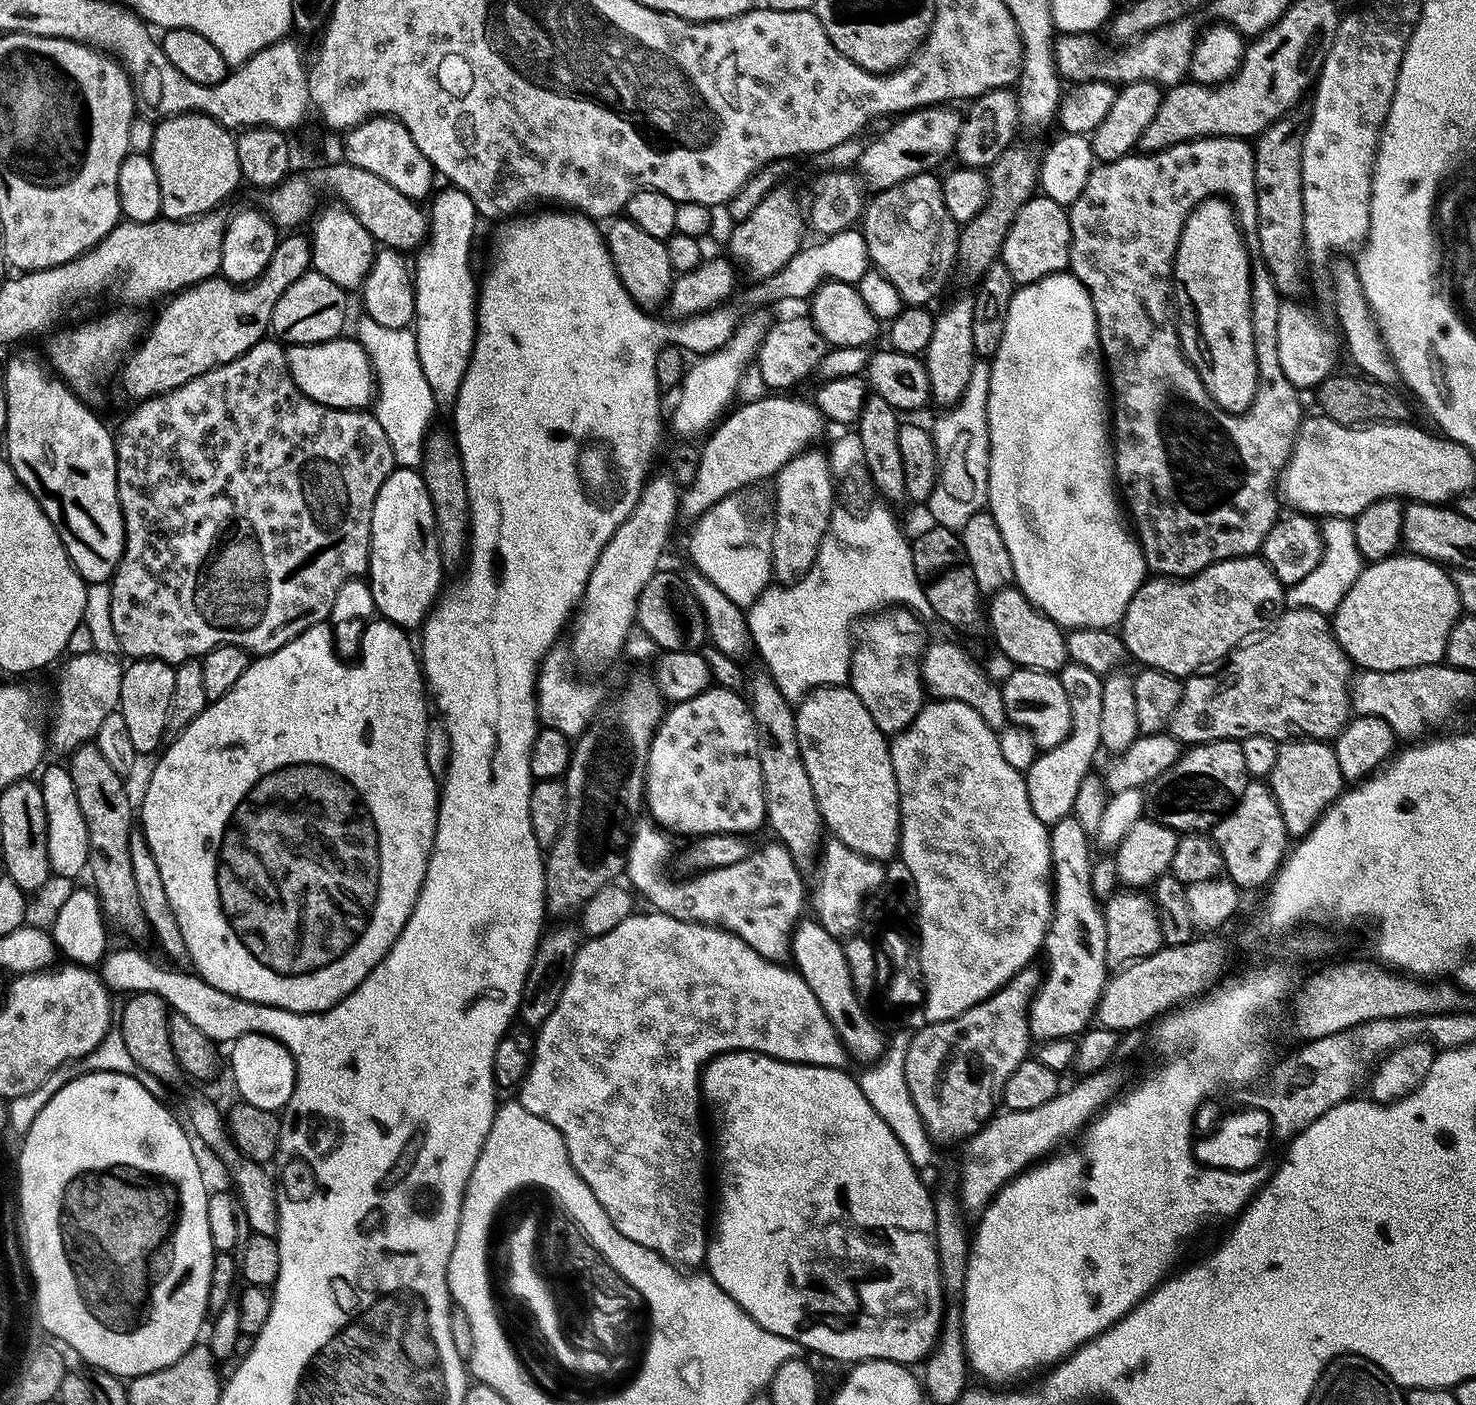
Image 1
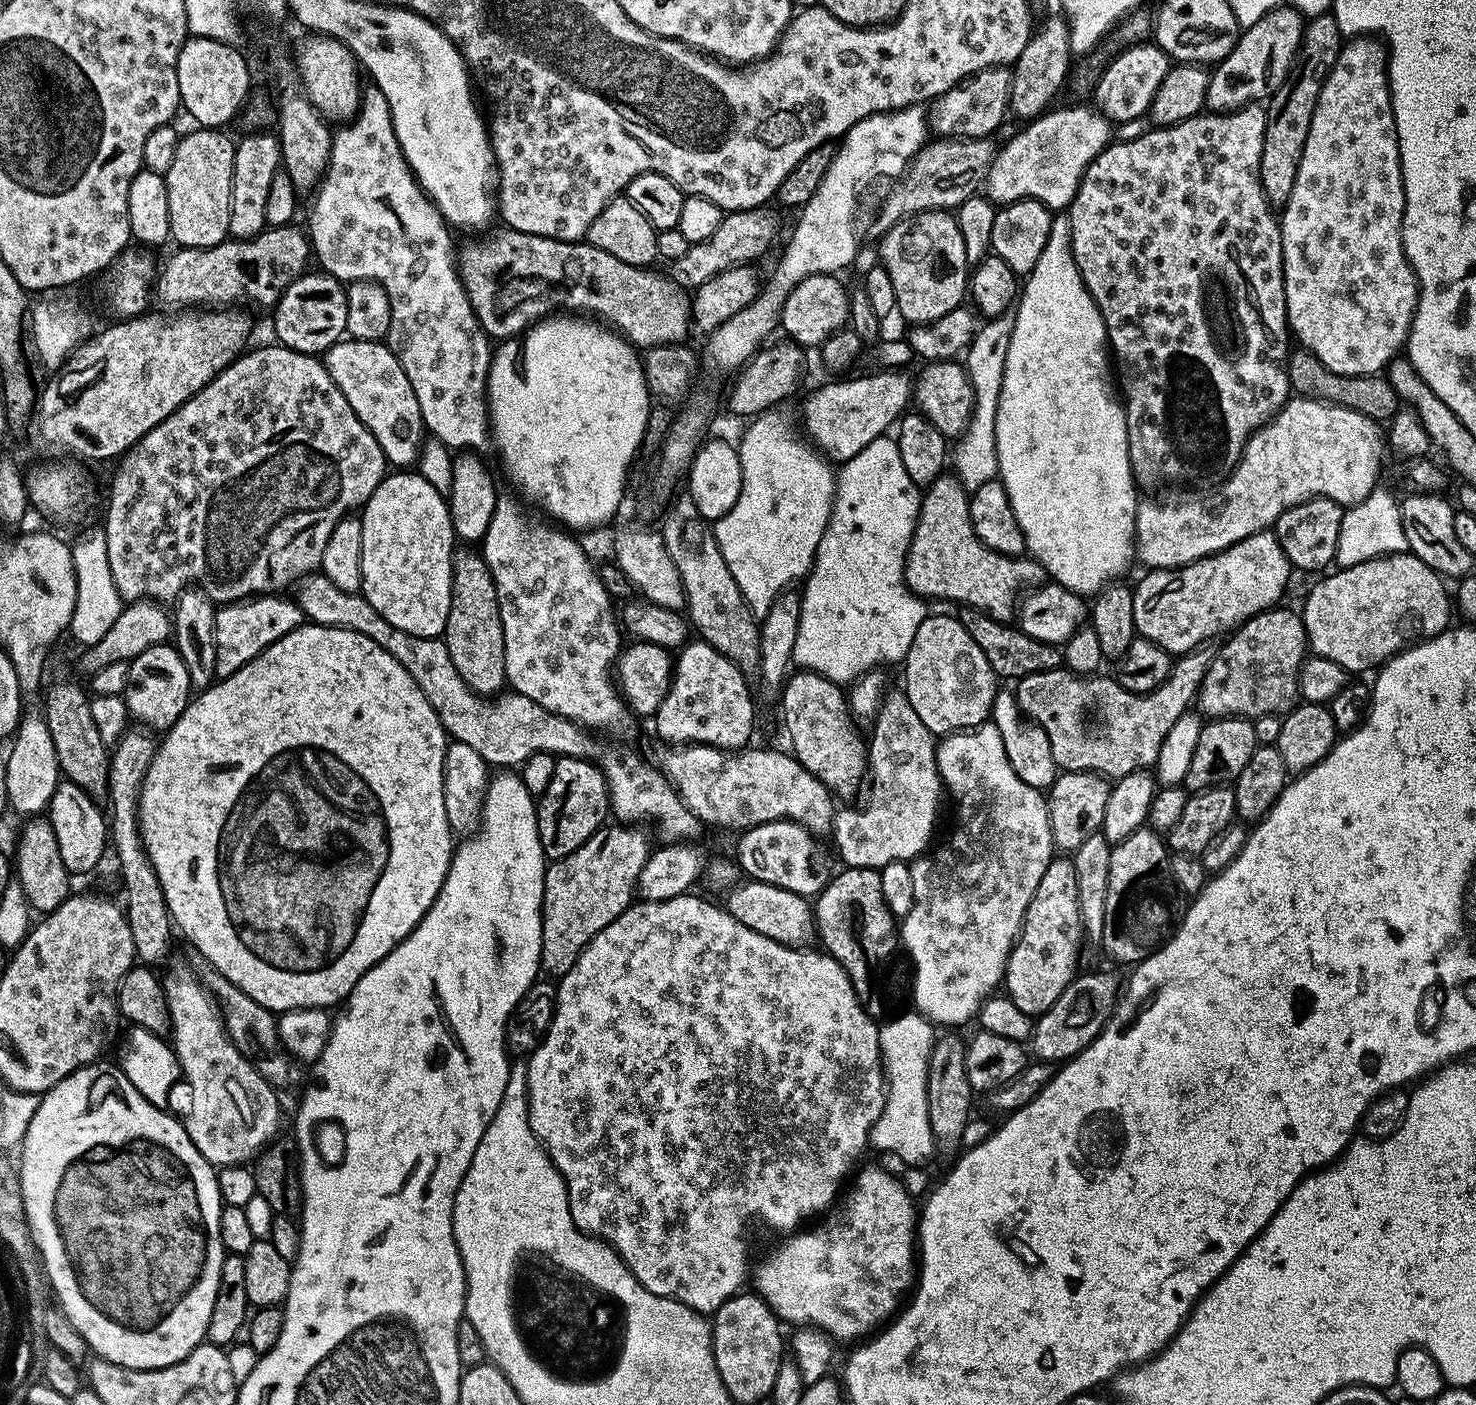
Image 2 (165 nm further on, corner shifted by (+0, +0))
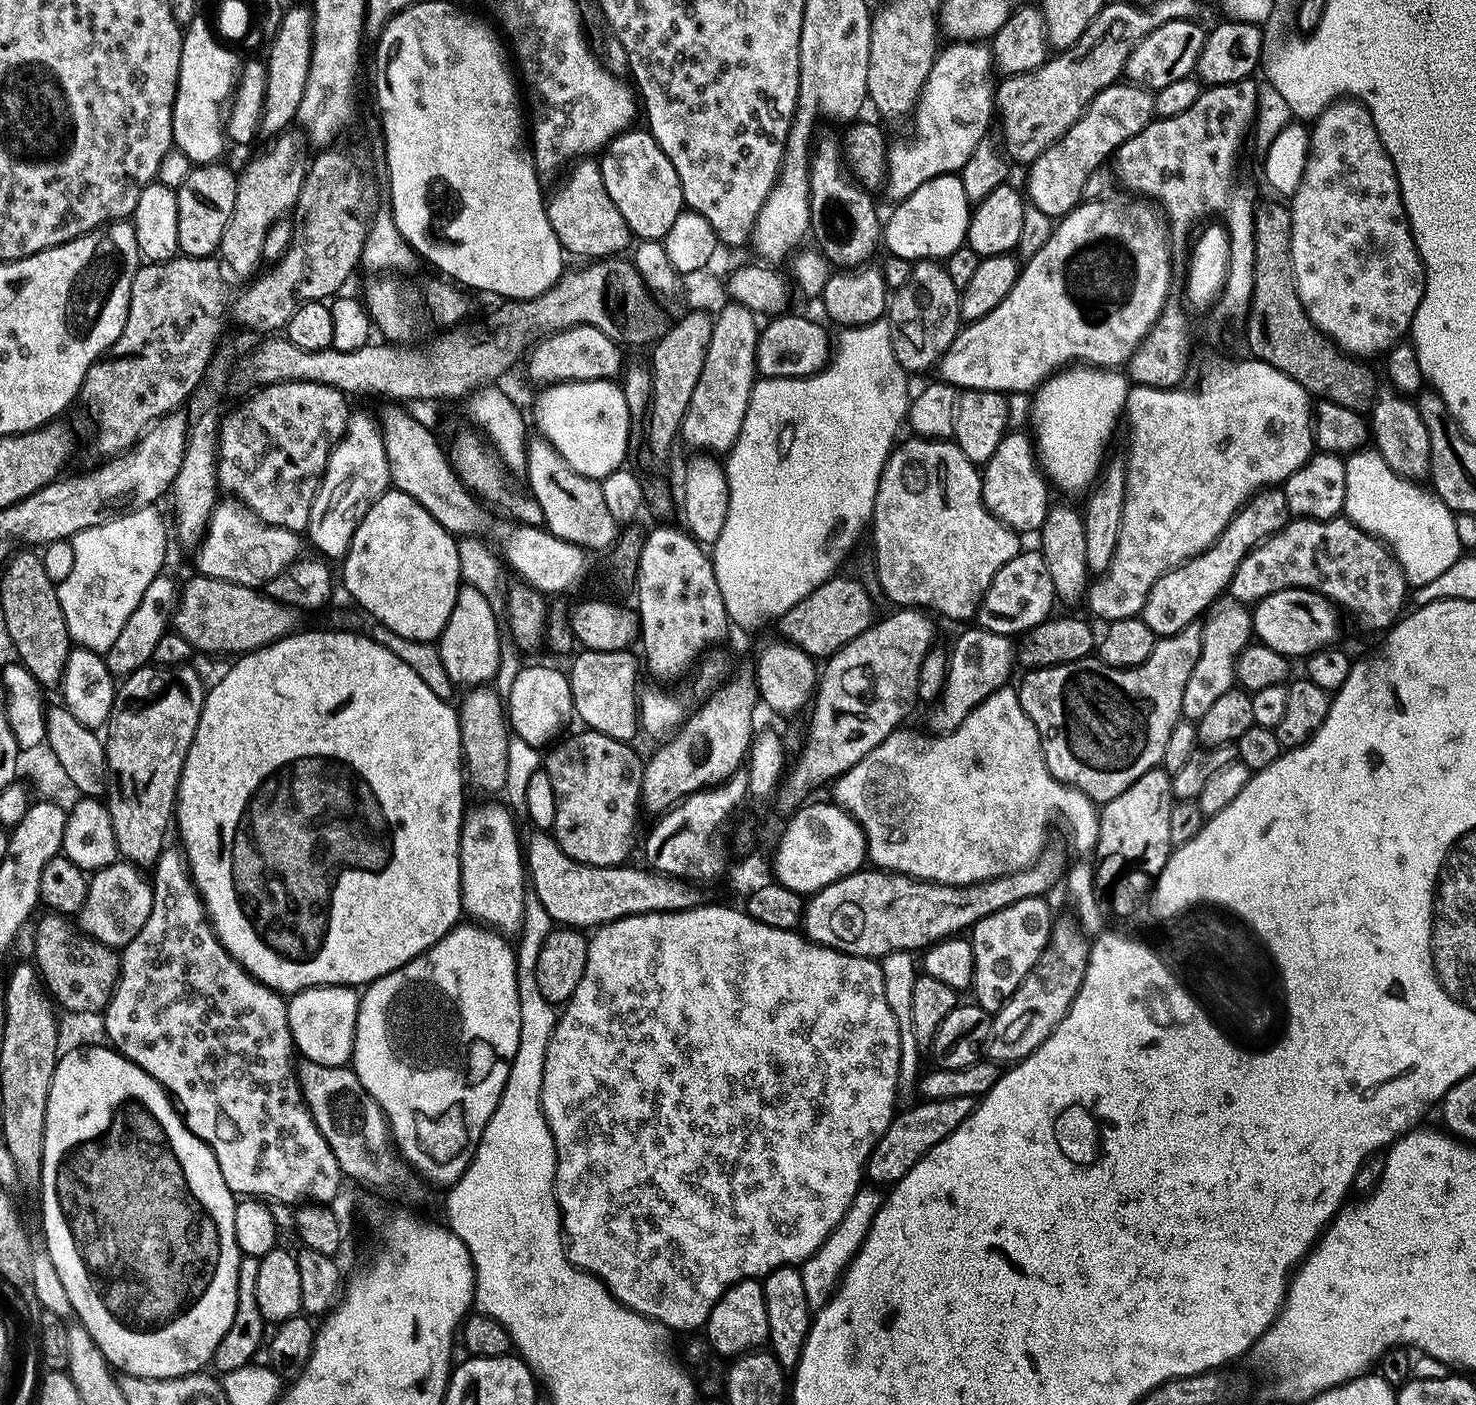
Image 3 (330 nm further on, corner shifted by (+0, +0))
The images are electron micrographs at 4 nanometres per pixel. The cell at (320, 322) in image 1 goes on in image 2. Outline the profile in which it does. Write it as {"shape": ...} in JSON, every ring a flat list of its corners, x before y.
{"shape":[[315,271,299,276,282,293,271,313,272,324,276,327,275,339,283,347,293,348,295,352,323,354,332,345,340,343,346,333,345,285,323,271]]}

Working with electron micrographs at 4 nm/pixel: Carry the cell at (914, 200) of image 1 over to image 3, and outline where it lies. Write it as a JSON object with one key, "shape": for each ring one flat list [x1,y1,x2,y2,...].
{"shape":[[921,259,915,261,911,268,913,289,900,288,897,292,895,289,886,309,886,319,893,331,896,361,908,374,935,369,962,327,962,292,954,286,954,282,950,282,947,267,935,259]]}

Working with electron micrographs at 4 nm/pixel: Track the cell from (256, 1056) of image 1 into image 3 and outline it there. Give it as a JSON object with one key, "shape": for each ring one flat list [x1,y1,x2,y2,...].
{"shape":[[327,984,321,988,307,988,295,993,288,1000,288,1025,295,1051,310,1062,318,1062,322,1066,345,1066,351,1061,356,1019,360,1009,361,993,355,987,342,984]]}

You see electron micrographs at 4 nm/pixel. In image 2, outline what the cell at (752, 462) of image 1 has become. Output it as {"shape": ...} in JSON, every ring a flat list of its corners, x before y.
{"shape":[[876,370,876,373,873,376,856,376,853,380,840,380,844,378,836,378,833,384,824,384,821,386,817,392,812,392,808,396,808,401,804,404,804,420,808,423,808,433,806,433,807,439,811,441,813,445,823,455,827,456,829,461,832,462,843,462,845,460,849,460,850,458,854,458,854,454,858,454,858,450,862,450,866,446,870,446,870,442,874,442,874,438,878,438,879,436,885,435,889,431,888,427,895,425,897,421,899,421,900,417,905,415,906,409,909,407,907,404,910,404,910,401,914,396,914,380,910,375,907,376,907,371,904,370]]}

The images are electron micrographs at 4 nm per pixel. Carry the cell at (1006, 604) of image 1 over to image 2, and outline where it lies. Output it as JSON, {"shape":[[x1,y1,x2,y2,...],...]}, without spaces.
{"shape":[[941,474,933,484,923,489,920,498,920,513,916,519,916,529,912,535,912,541,908,547,908,557,904,563,904,581,908,584,911,592,925,601,953,600,959,606,975,608,977,612,985,612,992,620,1008,622,1013,619,1018,608,1018,595,1016,591,1023,586,1027,580,1040,582,1045,579,1046,573,1037,560,1027,555,1007,556,990,550,974,534,974,526,970,522,970,506,968,498,970,492,965,488,955,475]]}

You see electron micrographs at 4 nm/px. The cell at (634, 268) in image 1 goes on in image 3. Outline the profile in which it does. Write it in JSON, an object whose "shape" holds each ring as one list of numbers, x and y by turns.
{"shape":[[581,159,567,173,568,181,550,196,546,207,550,226,565,253,589,256,587,259,593,262,605,257,619,257,626,250,628,252,634,237,630,226,626,226,626,218,618,214,618,208,610,202,610,196,606,194,599,163,592,161,591,164,588,160,591,159]]}

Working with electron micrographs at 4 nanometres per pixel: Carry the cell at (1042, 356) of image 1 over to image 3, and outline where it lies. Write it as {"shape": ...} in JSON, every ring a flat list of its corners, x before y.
{"shape":[[1069,366,1049,376,1035,389,1031,397,1031,431,1034,433,1038,463,1055,487,1057,484,1064,492,1083,493,1097,479,1106,460,1104,451,1112,440,1112,431,1122,420,1129,387,1123,371]]}

